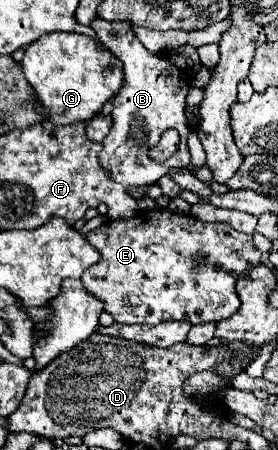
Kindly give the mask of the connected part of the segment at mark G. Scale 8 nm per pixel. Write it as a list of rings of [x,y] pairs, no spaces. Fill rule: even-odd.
[[[50,32],[26,48],[22,70],[38,96],[38,108],[54,124],[92,120],[124,86],[124,64],[86,34]]]

